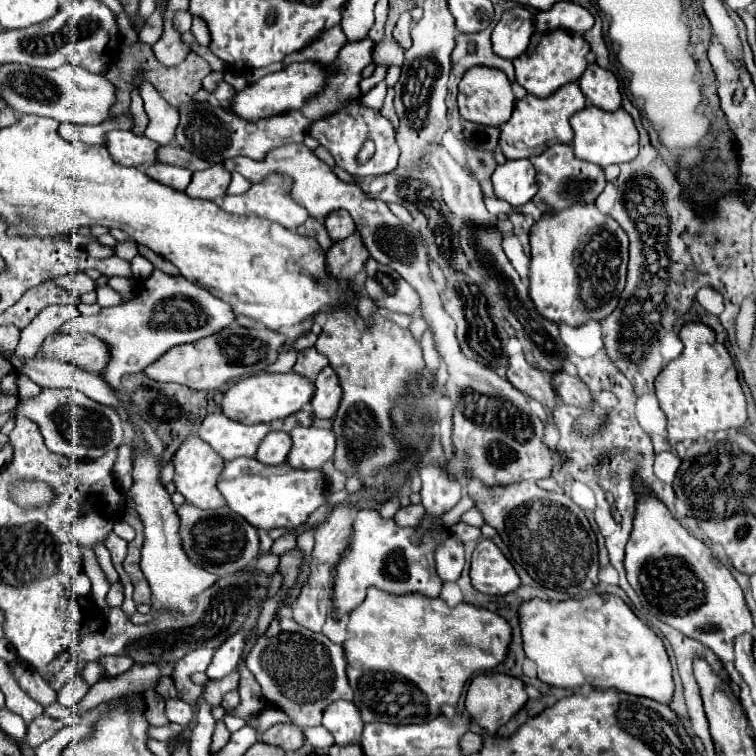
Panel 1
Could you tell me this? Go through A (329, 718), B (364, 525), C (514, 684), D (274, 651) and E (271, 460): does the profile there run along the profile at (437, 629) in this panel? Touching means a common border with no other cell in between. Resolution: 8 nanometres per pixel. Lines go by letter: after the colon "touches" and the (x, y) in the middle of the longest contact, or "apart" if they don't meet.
A: touches (359, 711)
B: touches (392, 592)
C: touches (481, 672)
D: touches (346, 672)
E: apart

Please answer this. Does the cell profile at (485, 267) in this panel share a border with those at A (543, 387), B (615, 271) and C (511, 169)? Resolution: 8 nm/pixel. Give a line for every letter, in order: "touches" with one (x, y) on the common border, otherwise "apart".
A: touches (533, 365)
B: touches (537, 310)
C: apart

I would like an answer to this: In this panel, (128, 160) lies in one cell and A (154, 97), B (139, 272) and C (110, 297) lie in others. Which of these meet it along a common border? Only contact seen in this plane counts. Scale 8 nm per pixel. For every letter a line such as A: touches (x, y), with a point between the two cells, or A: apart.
A: touches (152, 140)
B: apart
C: apart

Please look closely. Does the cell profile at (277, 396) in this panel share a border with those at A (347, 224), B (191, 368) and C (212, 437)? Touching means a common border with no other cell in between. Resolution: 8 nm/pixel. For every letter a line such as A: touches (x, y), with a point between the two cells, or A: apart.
A: apart
B: touches (251, 375)
C: touches (240, 422)

